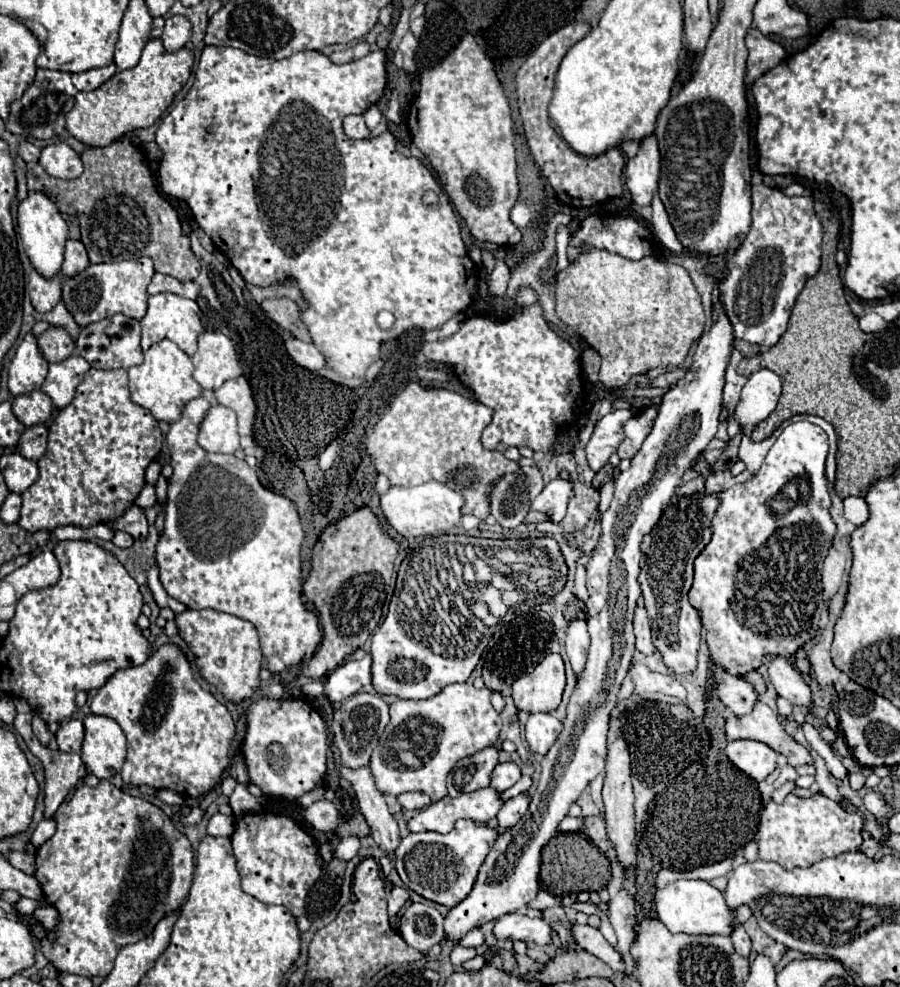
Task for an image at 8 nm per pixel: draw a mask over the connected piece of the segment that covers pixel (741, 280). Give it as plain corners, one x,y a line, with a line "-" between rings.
752,174
752,224
740,248
728,260
728,274
718,282
720,302
732,324
734,336
752,344
774,346
788,326
792,306
808,278
820,268
822,224
814,214
812,198
784,196
762,184
762,174

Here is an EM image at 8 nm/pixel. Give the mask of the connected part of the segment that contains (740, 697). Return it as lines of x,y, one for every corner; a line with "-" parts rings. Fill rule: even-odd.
710,664
710,672
714,676
714,682
718,684
716,688
716,698
734,714
746,714
752,710
754,702
758,700
754,688
750,682
742,680
740,676
728,674
722,666

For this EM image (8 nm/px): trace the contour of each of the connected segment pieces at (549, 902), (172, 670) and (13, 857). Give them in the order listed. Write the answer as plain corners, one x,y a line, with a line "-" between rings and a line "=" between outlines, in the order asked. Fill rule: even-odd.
540,890
534,900
528,904
530,908
543,910
553,906
562,906
561,897
552,896
544,890
=
172,644
160,646
142,666
118,670
94,696
90,704
92,714
114,718
128,738
128,756
122,768
122,778
132,786
154,786
158,790
176,790
184,796
200,798
208,790
212,790
220,780
224,770
228,768
228,752
230,742
236,734
236,726
232,722
230,712
222,706
210,692
202,690
194,678
192,668
186,656
=
10,850
8,860
12,866
16,866
18,870
24,870
26,874
34,874
36,872
36,862
34,862
34,854
24,854
18,850

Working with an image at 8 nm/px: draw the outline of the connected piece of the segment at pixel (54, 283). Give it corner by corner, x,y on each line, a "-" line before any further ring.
32,272
32,274
30,274
28,290
30,290
32,306
34,306
36,312
40,312
40,314
50,312
50,310
60,302
60,294
62,294
62,290
60,290
60,280
58,280
58,278
46,280
46,278
42,278
38,272

